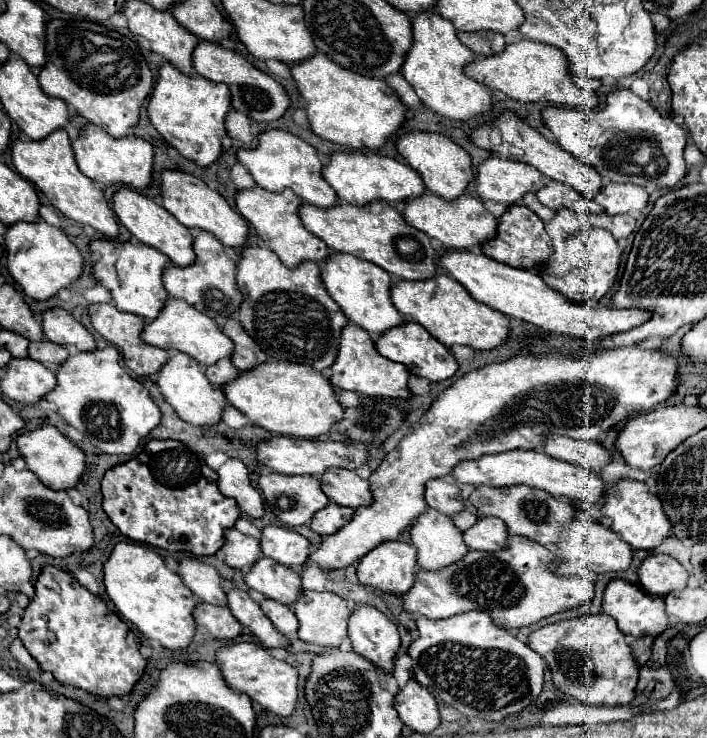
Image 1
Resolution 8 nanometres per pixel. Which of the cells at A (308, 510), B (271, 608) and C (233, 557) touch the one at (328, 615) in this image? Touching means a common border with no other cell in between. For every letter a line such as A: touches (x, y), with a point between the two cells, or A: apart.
A: apart
B: touches (297, 619)
C: apart

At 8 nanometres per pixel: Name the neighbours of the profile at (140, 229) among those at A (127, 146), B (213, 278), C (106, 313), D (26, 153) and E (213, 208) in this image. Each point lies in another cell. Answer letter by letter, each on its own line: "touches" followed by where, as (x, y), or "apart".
A: touches (129, 187)
B: touches (194, 252)
C: apart
D: touches (115, 214)
E: touches (176, 219)

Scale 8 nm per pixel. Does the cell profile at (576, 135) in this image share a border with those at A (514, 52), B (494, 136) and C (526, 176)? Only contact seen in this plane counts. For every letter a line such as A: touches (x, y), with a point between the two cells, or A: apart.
A: touches (573, 107)
B: touches (590, 166)
C: apart

